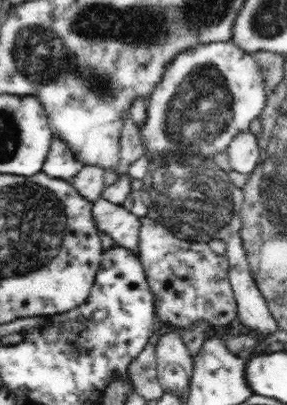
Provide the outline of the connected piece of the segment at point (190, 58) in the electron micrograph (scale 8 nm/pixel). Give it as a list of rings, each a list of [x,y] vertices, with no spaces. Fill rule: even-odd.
[[[232,40],[215,42],[213,44],[199,44],[195,48],[181,52],[177,61],[171,61],[163,69],[160,83],[153,89],[147,105],[147,119],[139,125],[139,137],[143,154],[148,159],[161,157],[169,152],[193,153],[199,157],[212,159],[215,153],[225,152],[235,135],[249,131],[249,125],[254,119],[259,119],[264,111],[268,92],[263,74],[255,59],[243,49],[237,47]]]

